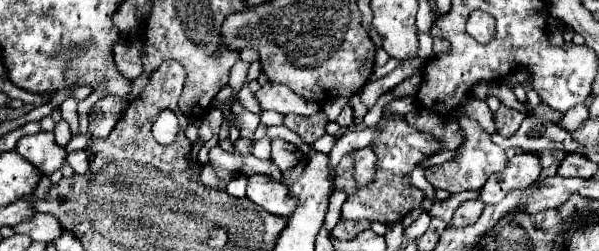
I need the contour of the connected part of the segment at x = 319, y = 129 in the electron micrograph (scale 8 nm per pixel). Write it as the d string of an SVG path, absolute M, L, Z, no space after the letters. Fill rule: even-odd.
M323 110L315 112L313 116L297 116L297 114L285 114L283 118L283 126L295 130L303 142L311 144L315 140L319 140L325 134L325 126L327 126L327 114Z

